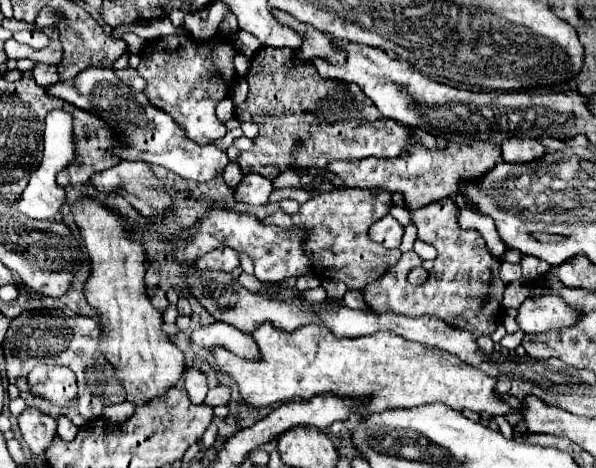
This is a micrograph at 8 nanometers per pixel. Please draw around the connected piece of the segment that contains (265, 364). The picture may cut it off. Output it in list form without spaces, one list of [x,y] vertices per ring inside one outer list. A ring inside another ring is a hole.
[[[261,323],[249,337],[255,339],[259,347],[259,361],[239,359],[225,347],[211,347],[209,353],[215,357],[219,371],[237,383],[241,399],[253,407],[305,401],[313,395],[335,393],[341,397],[369,399],[369,413],[429,403],[445,403],[455,411],[471,409],[489,415],[511,413],[511,407],[495,395],[495,379],[487,377],[477,367],[463,363],[451,353],[405,341],[387,331],[339,339],[325,325],[303,325],[295,331],[279,331],[269,323]]]

